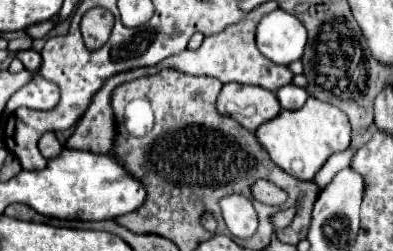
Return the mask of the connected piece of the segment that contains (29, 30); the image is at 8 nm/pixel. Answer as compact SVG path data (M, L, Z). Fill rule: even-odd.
M44 21L33 24L25 29L26 33L33 39L44 38L49 31L53 28L52 21Z

